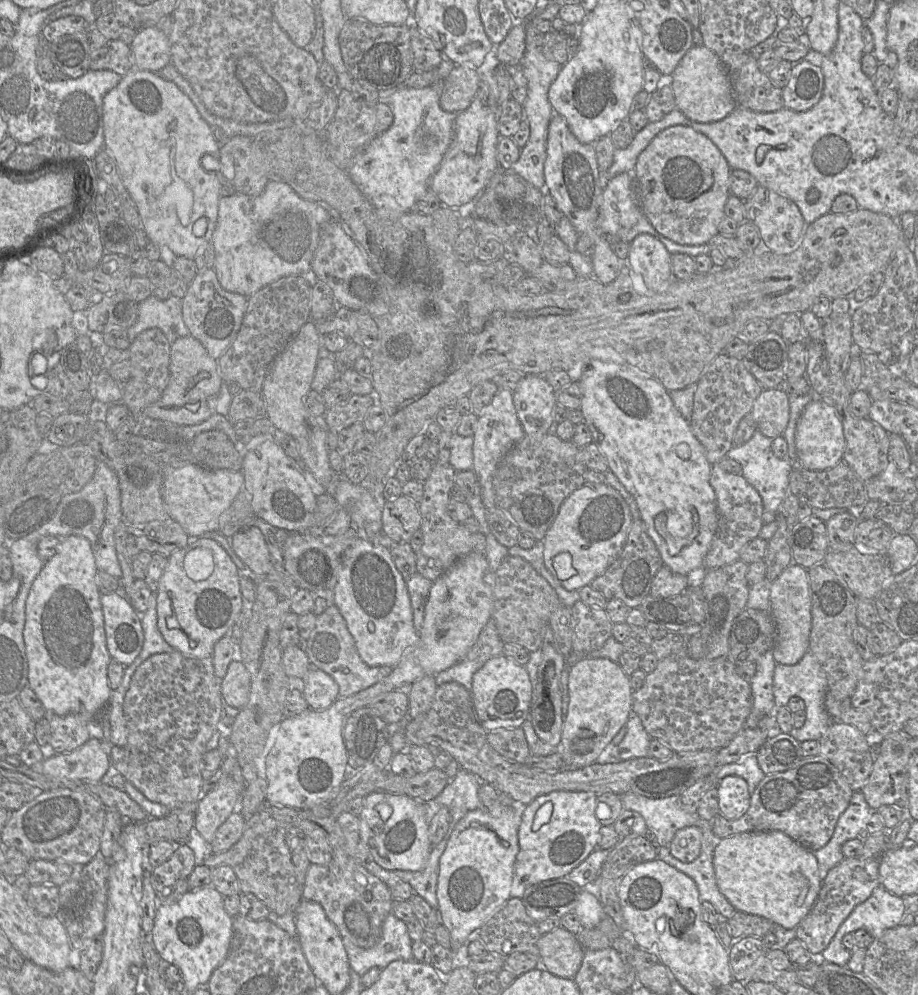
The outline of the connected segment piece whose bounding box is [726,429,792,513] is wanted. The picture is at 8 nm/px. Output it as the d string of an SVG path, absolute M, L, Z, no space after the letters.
M756 429L753 436L746 443L740 446L733 445L727 452L726 457L740 463L742 467L741 475L758 491L764 511L776 513L779 512L781 502L789 490L792 463L788 458L781 459L774 455L771 448L772 440Z

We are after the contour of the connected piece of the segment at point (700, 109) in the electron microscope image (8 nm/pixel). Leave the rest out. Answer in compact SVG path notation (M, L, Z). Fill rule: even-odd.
M693 45L668 78L676 108L688 119L699 123L722 120L737 106L733 84L720 57L704 45Z

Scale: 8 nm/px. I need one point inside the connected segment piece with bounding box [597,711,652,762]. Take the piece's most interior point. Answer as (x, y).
(635, 744)

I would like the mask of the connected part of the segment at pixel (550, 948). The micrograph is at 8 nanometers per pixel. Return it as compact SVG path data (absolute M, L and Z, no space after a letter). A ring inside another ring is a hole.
M558 926L540 936L538 948L540 967L562 978L575 978L585 950L576 935Z

